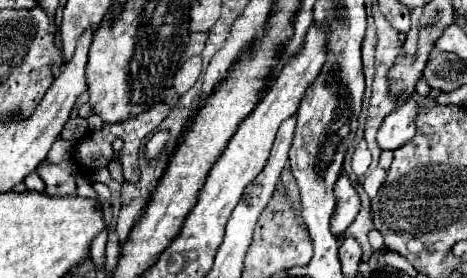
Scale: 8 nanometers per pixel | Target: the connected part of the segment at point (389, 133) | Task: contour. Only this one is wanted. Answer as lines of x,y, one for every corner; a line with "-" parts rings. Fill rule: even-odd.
414,98
404,100
404,104
398,104
382,122
378,130
378,144
382,150
396,150
404,142
412,140
416,132
416,116
420,112
420,106
414,102

